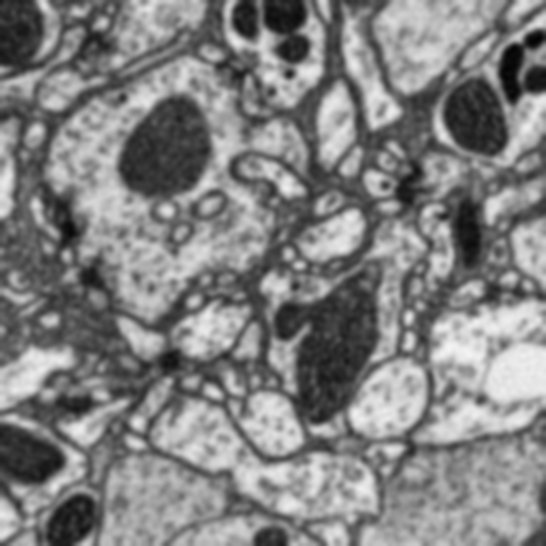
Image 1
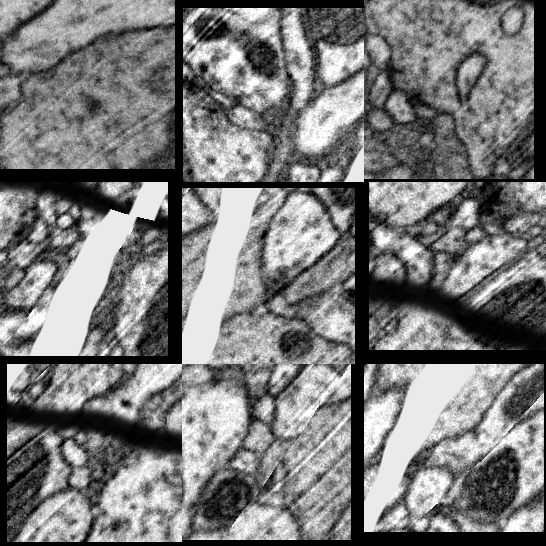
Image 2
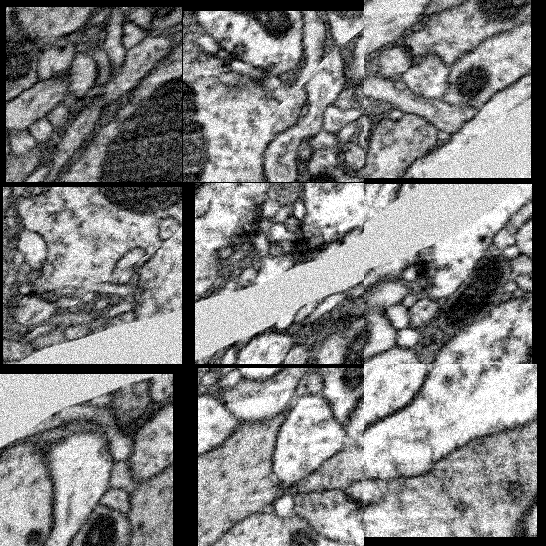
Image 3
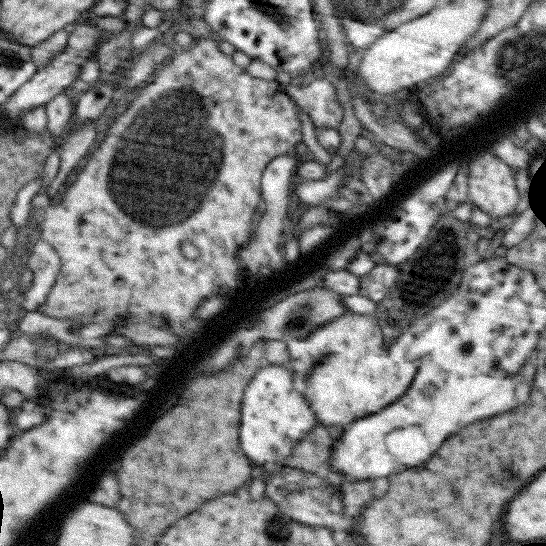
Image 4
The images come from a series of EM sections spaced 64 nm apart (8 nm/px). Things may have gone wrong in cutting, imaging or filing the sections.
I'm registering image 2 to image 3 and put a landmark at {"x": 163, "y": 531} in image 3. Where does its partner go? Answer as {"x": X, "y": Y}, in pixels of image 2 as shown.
{"x": 327, "y": 475}

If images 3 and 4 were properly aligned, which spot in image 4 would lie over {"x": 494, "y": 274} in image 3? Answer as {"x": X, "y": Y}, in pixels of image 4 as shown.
{"x": 451, "y": 235}

